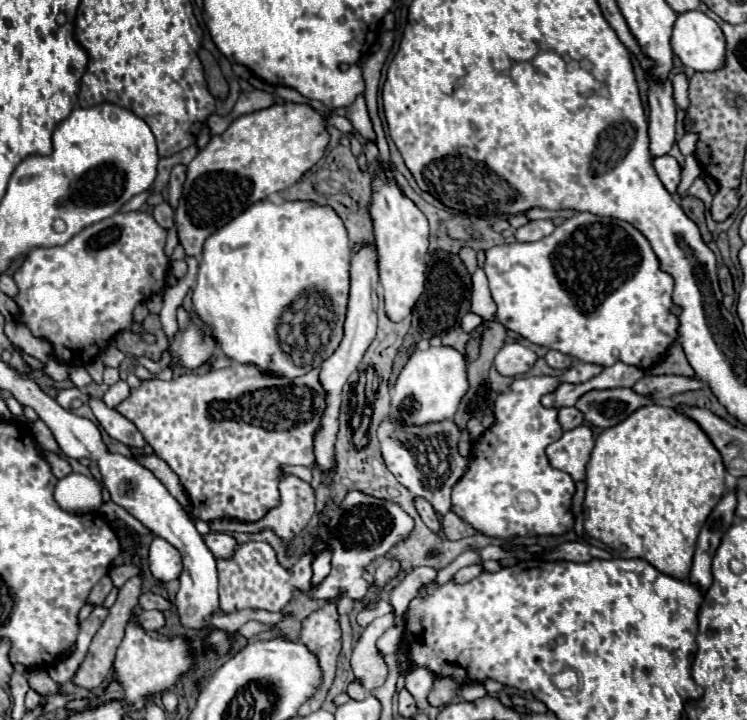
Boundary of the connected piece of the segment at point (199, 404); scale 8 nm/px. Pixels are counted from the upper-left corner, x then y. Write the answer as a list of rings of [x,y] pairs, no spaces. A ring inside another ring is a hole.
[[[168,349],[156,361],[141,357],[137,358],[137,363],[154,377],[144,379],[140,381],[140,387],[130,389],[130,395],[116,407],[116,411],[132,421],[146,443],[154,447],[156,455],[178,473],[186,493],[190,495],[196,517],[204,521],[220,517],[258,521],[268,509],[278,505],[280,465],[316,467],[312,437],[324,411],[324,389],[318,381],[318,369],[296,379],[276,379],[260,373],[254,365],[234,363],[204,375],[182,375],[172,381],[162,381],[156,375],[168,367]]]

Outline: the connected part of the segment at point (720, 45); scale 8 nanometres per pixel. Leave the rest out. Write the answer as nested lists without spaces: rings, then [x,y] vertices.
[[[702,11],[678,15],[672,33],[676,57],[694,71],[716,71],[724,67],[726,41],[720,25]]]

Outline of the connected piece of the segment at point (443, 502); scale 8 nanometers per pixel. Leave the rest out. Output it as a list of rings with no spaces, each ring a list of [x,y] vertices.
[[[386,419],[378,429],[382,443],[382,457],[394,477],[414,495],[426,495],[426,499],[438,511],[450,511],[450,487],[460,479],[466,469],[466,457],[458,455],[460,431],[452,421],[430,423],[424,427],[404,427],[392,419]]]

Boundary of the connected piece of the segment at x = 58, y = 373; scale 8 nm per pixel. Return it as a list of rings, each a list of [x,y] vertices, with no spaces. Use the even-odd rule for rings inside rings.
[[[50,359],[46,363],[46,367],[42,369],[42,373],[52,377],[54,381],[68,381],[68,365],[64,361],[58,361],[58,359]]]

